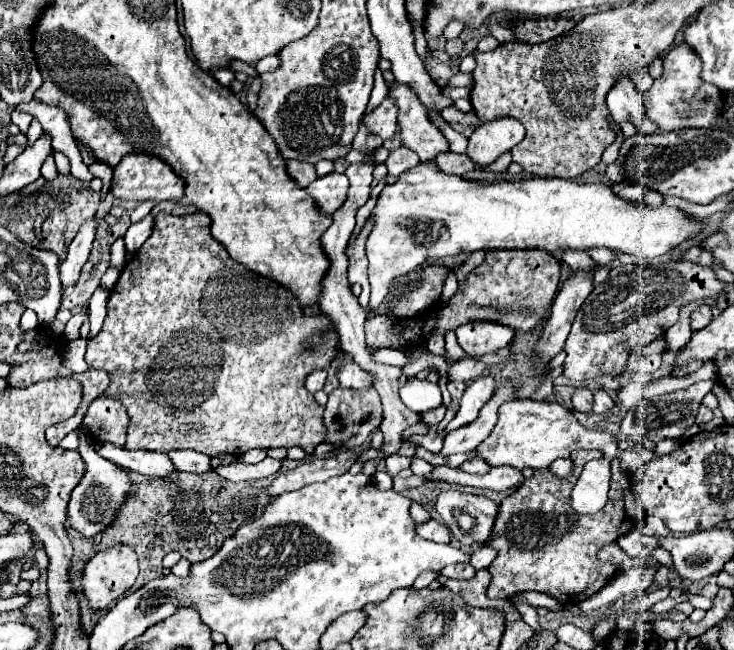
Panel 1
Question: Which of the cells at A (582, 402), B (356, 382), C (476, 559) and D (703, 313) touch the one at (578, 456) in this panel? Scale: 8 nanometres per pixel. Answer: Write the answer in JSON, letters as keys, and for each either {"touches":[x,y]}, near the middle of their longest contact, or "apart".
{"A":"apart","B":"apart","C":{"touches":[494,550]},"D":"apart"}

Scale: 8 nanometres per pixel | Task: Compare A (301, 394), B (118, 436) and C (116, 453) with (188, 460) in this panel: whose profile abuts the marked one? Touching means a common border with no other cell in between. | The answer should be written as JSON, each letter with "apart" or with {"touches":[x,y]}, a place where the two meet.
{"A":{"touches":[191,449]},"B":"apart","C":{"touches":[170,460]}}

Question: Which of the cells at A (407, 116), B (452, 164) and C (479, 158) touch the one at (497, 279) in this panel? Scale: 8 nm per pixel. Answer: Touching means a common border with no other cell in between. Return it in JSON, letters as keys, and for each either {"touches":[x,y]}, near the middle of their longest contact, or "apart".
{"A":"apart","B":"apart","C":"apart"}

